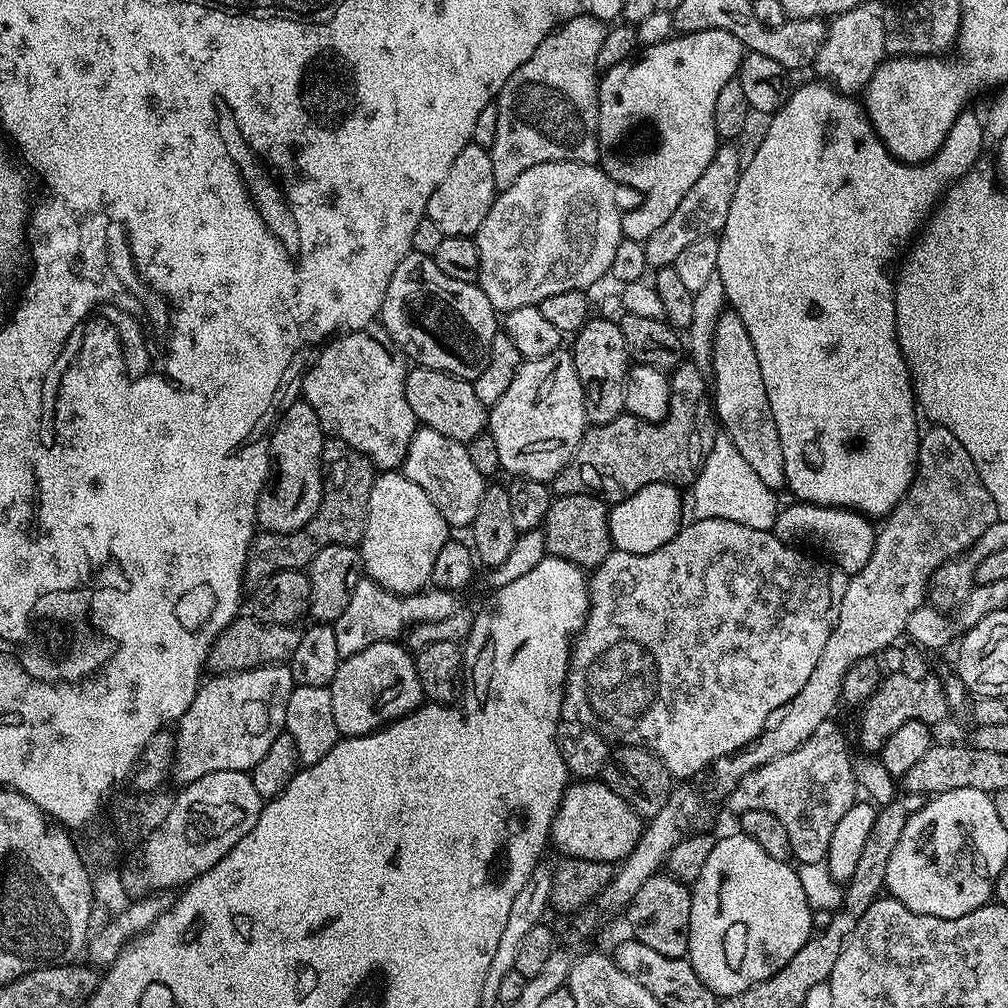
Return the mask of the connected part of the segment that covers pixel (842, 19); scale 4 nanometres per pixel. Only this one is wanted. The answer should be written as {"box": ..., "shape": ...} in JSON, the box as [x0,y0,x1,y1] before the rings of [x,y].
{"box":[814,6,885,94],"shape":[[[857,6],[831,17],[828,33],[814,61],[814,69],[821,81],[831,84],[839,92],[856,94],[868,85],[885,56],[883,15],[879,11],[871,12],[868,8]]]}

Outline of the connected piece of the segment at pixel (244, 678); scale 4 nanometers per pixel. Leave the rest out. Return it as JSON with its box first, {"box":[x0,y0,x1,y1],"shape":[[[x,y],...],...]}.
{"box":[170,664,294,786],"shape":[[[263,664],[260,668],[209,677],[201,683],[194,702],[190,702],[174,728],[176,760],[170,776],[180,786],[215,771],[251,773],[262,754],[270,750],[274,738],[285,731],[286,702],[294,687],[287,664]]]}

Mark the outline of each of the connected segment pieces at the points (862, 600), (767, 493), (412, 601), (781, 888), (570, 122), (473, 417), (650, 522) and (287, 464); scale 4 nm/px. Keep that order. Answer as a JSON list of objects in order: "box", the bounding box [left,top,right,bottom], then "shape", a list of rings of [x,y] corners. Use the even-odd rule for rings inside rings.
[{"box":[712,426,998,794],"shape":[[[939,426],[929,429],[920,438],[914,478],[904,497],[896,504],[896,509],[881,523],[884,525],[879,525],[870,562],[866,562],[866,566],[862,566],[862,570],[849,579],[846,594],[842,594],[842,602],[834,612],[830,638],[826,638],[826,647],[818,658],[818,666],[814,666],[814,671],[810,673],[806,686],[802,686],[793,700],[783,704],[772,715],[768,727],[756,740],[751,740],[743,750],[718,758],[712,763],[712,784],[721,794],[732,792],[736,783],[746,774],[758,770],[758,766],[774,758],[782,758],[782,754],[790,754],[790,750],[798,750],[798,746],[802,746],[802,742],[806,742],[806,738],[810,738],[810,734],[814,734],[814,730],[818,730],[822,722],[833,719],[837,715],[836,707],[841,707],[842,704],[842,682],[850,666],[854,666],[859,660],[875,657],[875,652],[890,647],[899,636],[903,637],[910,614],[914,614],[914,610],[925,603],[928,583],[932,581],[935,571],[948,560],[960,557],[971,544],[982,538],[988,527],[994,526],[998,518],[994,498],[990,498],[990,490],[986,490],[974,458],[970,458],[966,446],[962,446],[962,442],[958,442],[958,438],[950,434],[950,430]]]},{"box":[690,434,778,530],"shape":[[[723,434],[717,435],[714,446],[698,474],[698,478],[690,485],[692,492],[692,508],[695,519],[722,518],[730,522],[738,522],[742,526],[754,526],[754,530],[769,530],[776,520],[778,503],[777,493],[761,482],[758,474],[738,454],[738,446],[730,442]]]},{"box":[332,578,462,658],"shape":[[[362,578],[358,582],[358,586],[354,586],[354,594],[350,594],[350,603],[347,604],[346,610],[342,610],[340,617],[332,624],[334,638],[338,641],[338,654],[341,658],[353,656],[362,650],[366,650],[366,646],[374,646],[374,642],[399,641],[407,633],[408,629],[413,628],[416,624],[442,622],[442,618],[450,618],[450,614],[461,611],[462,604],[459,604],[456,600],[459,600],[457,593],[447,592],[441,588],[431,586],[418,592],[411,592],[408,596],[398,596],[395,592],[386,590],[380,584]]]},{"box":[686,835,814,998],"shape":[[[721,835],[717,839],[706,867],[691,885],[690,942],[686,959],[692,963],[698,978],[720,998],[742,994],[742,990],[750,990],[758,982],[778,974],[814,934],[814,909],[808,905],[806,890],[802,890],[799,871],[791,868],[789,861],[770,858],[754,838],[735,835]]]},{"box":[490,16,608,189],"shape":[[[579,16],[555,28],[545,40],[510,74],[506,86],[494,103],[498,110],[498,134],[490,149],[494,162],[494,182],[497,189],[509,188],[530,166],[555,160],[577,160],[583,164],[596,164],[602,149],[598,138],[598,49],[608,28],[605,21],[596,16]]]},{"box":[406,366,489,442],"shape":[[[412,366],[406,378],[406,402],[414,410],[417,421],[423,427],[434,430],[451,440],[467,442],[488,426],[489,409],[478,402],[471,380],[446,374],[442,370]]]},{"box":[608,483,683,554],"shape":[[[650,483],[642,486],[637,494],[617,501],[608,513],[608,525],[613,547],[630,554],[648,554],[660,549],[674,539],[683,527],[682,498],[677,485]]]},{"box":[256,398,326,532],"shape":[[[302,398],[285,407],[270,433],[268,483],[256,503],[256,523],[265,532],[296,532],[316,517],[324,496],[324,474],[320,459],[326,439],[318,414]]]}]

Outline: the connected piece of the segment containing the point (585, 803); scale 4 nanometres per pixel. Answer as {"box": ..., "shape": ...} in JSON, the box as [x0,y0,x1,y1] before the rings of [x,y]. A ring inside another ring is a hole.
{"box":[551,779,645,865],"shape":[[[599,779],[569,783],[560,801],[560,809],[552,823],[551,843],[568,858],[582,858],[615,865],[622,862],[638,846],[645,821],[610,786]]]}

